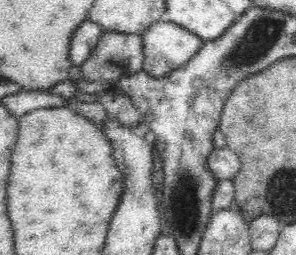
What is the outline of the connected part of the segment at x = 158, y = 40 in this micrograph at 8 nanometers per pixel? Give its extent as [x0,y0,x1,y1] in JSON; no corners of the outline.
[141,22,202,78]

